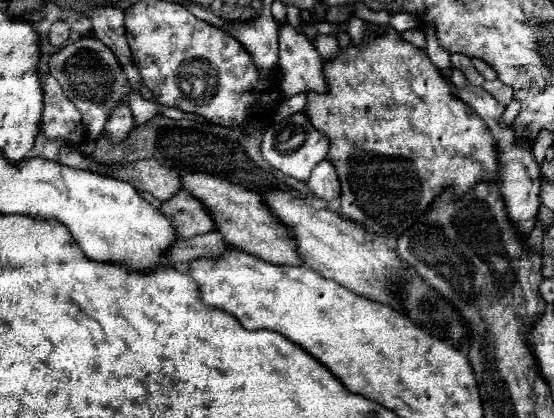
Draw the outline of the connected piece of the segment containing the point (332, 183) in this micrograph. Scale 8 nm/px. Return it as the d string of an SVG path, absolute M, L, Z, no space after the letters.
M322 160L314 168L314 172L308 180L308 188L318 198L324 198L324 200L332 200L332 198L340 196L340 180L338 180L338 174L336 174L334 166L330 164L330 160Z

